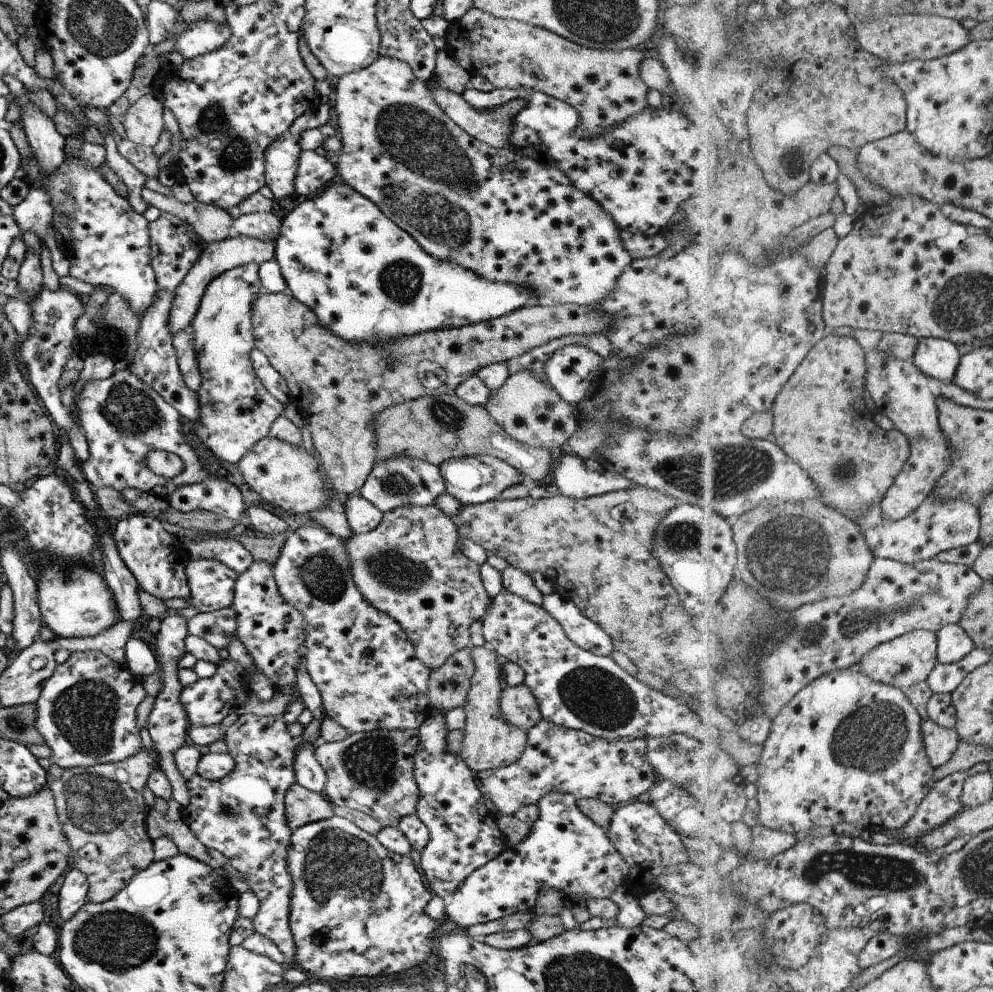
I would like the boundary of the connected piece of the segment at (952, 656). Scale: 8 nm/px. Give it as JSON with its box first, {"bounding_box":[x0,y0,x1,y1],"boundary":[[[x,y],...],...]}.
{"bounding_box":[938,625,977,665],"boundary":[[[949,625],[938,633],[939,663],[950,665],[963,660],[977,647],[971,635],[959,625]]]}

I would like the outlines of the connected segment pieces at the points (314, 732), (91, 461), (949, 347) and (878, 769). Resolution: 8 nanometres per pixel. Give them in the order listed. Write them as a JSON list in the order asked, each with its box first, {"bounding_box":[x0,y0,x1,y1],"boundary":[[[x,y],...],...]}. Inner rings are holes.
[{"bounding_box":[180,713,321,966],"boundary":[[[253,713],[239,715],[234,724],[226,728],[223,738],[233,756],[233,770],[219,780],[210,781],[195,773],[186,780],[189,802],[180,809],[180,820],[188,826],[195,838],[206,849],[215,849],[219,854],[223,854],[227,858],[228,864],[243,876],[244,882],[249,886],[249,891],[257,897],[259,903],[256,915],[251,920],[252,930],[270,940],[292,966],[296,962],[296,948],[288,925],[289,891],[292,878],[286,867],[286,856],[292,831],[286,825],[284,794],[287,788],[295,783],[292,764],[296,747],[302,743],[313,743],[313,746],[316,747],[320,743],[321,723],[319,719],[312,719],[299,736],[292,737],[287,732],[281,715],[276,717],[264,717]]]},{"bounding_box":[72,368,209,500],"boundary":[[[128,368],[115,371],[104,380],[87,381],[81,392],[78,392],[78,396],[74,398],[72,406],[76,410],[79,427],[82,429],[82,435],[88,446],[87,460],[80,463],[81,472],[93,492],[101,487],[111,487],[119,492],[126,488],[136,488],[137,491],[151,493],[167,500],[178,486],[198,483],[209,475],[209,472],[199,464],[195,452],[184,442],[183,434],[179,431],[180,414],[152,388],[135,378]],[[157,450],[176,454],[181,459],[182,470],[164,473],[148,469],[142,460],[146,459],[149,451]]]},{"bounding_box":[913,337,964,382],"boundary":[[[921,337],[913,360],[927,376],[953,382],[963,353],[964,349],[950,340]]]},{"bounding_box":[757,667,938,834],"boundary":[[[857,667],[831,672],[829,676],[819,677],[810,686],[811,688],[805,688],[803,692],[798,692],[799,696],[796,696],[791,701],[791,704],[783,707],[780,714],[772,720],[772,729],[758,762],[760,777],[757,781],[757,786],[759,786],[761,810],[758,810],[757,825],[765,825],[791,834],[808,832],[815,826],[832,827],[835,824],[839,824],[839,822],[860,824],[870,832],[884,832],[885,834],[893,832],[893,830],[899,830],[899,828],[903,829],[911,818],[915,816],[915,813],[919,810],[919,805],[933,790],[934,784],[938,783],[935,781],[935,770],[926,753],[926,744],[922,731],[923,717],[918,708],[909,700],[904,690],[873,681]],[[827,700],[831,702],[831,706],[835,706],[835,710],[837,710],[835,716],[839,716],[839,718],[833,718],[833,712],[829,712],[829,708],[825,704]]]}]

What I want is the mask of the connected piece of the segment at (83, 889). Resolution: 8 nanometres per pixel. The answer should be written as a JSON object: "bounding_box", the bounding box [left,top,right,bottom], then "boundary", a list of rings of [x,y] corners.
{"bounding_box":[58,868,89,922],"boundary":[[[75,868],[65,874],[58,894],[58,914],[64,922],[69,920],[79,908],[89,900],[85,875]]]}

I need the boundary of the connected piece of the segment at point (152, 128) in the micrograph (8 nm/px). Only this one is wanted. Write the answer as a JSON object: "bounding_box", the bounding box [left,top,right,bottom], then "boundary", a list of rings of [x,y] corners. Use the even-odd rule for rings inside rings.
{"bounding_box":[120,93,165,147],"boundary":[[[151,93],[132,102],[120,121],[127,140],[148,147],[155,146],[161,130],[165,128],[162,104]]]}

